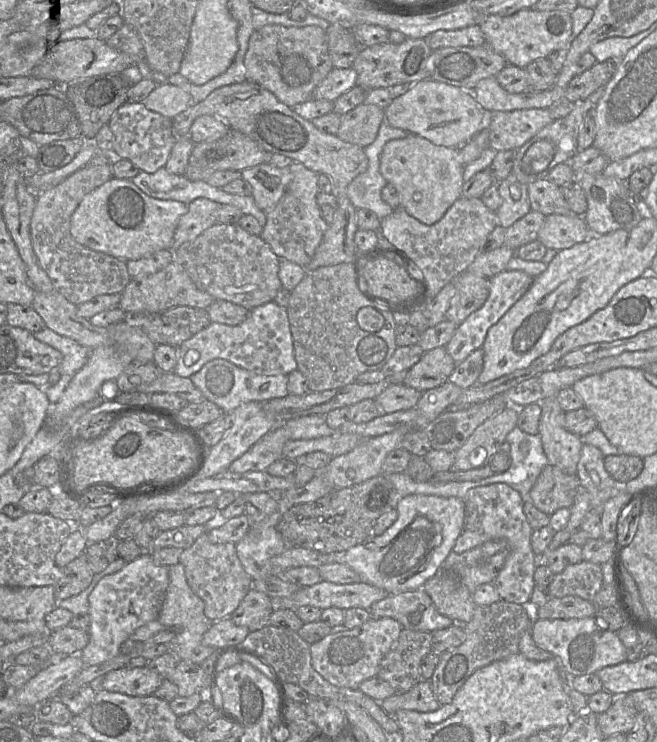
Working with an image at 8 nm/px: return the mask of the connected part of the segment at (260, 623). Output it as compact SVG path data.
M251 587L230 618L236 625L255 631L269 624L272 611L271 598Z

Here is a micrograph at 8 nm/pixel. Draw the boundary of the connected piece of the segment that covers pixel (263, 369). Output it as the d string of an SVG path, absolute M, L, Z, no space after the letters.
M274 301L249 311L247 318L238 325L210 324L177 347L177 363L173 370L178 376L190 378L207 362L225 359L257 375L288 375L297 369L293 339L286 308Z

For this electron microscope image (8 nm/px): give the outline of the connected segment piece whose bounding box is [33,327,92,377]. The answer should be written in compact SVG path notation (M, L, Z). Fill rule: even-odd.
M48 327L34 332L33 336L61 352L62 362L55 368L58 369L61 376L69 375L73 377L86 363L92 350L71 338L57 334Z

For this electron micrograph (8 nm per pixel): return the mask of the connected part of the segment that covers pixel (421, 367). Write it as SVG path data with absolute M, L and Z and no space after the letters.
M445 347L431 349L407 372L402 384L421 393L436 388L448 381L456 363Z

